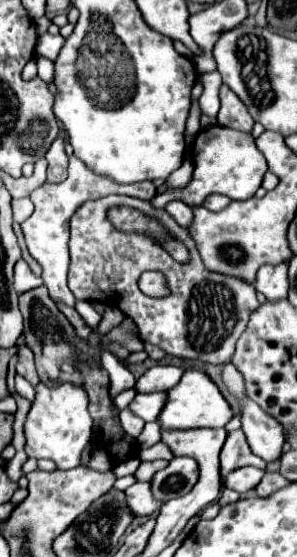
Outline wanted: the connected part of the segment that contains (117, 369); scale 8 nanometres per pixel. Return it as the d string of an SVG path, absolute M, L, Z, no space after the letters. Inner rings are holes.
M103 353L103 357L101 357L101 361L103 361L103 367L107 369L107 373L109 373L109 377L111 377L111 395L115 397L117 393L121 393L123 389L129 389L129 387L133 387L135 385L135 377L131 375L131 371L129 369L125 369L123 365L121 365L121 361L113 355L113 353Z

